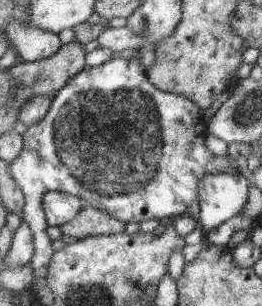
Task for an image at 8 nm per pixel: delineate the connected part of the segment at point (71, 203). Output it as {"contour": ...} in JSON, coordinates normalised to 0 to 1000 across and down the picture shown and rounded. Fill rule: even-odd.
{"contour":[[[233,624],[168,627],[156,683],[187,739],[260,729],[313,680],[305,647],[286,637]]]}

